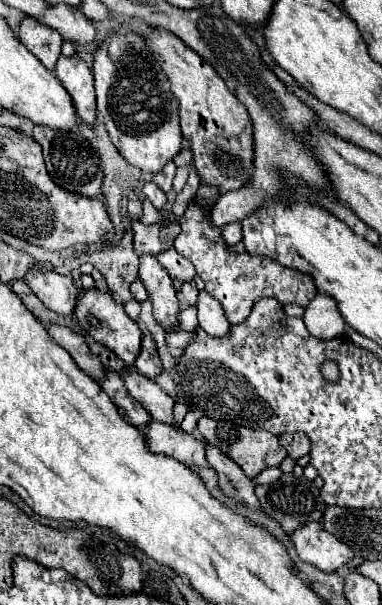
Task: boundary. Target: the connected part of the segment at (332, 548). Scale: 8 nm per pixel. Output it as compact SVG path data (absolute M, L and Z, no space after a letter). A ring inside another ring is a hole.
M306 522L302 528L290 534L290 540L300 560L316 566L322 572L336 572L352 558L348 546L328 534L320 522Z

